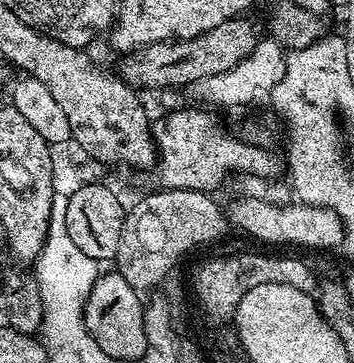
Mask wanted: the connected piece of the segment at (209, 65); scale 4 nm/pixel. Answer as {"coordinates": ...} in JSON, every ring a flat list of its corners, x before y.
{"coordinates":[[239,16,224,20,224,24,216,24,216,28,208,28,208,32,195,38,148,44,140,50,130,51,121,59,120,77,123,82,142,92,158,92,163,88,179,88,178,86,191,87,195,82,226,72,228,68,240,64,240,60,244,60,244,56,248,56,263,37,263,27,259,23,258,26,250,16]]}

